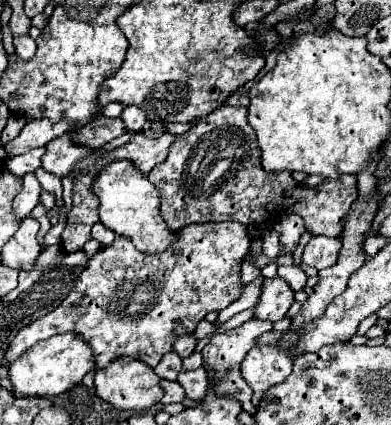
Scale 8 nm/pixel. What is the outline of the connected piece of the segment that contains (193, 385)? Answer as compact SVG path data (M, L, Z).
M195 369L195 371L181 371L177 381L183 385L185 393L189 399L203 399L205 393L207 393L207 387L209 387L209 381L207 381L207 373L205 369Z

